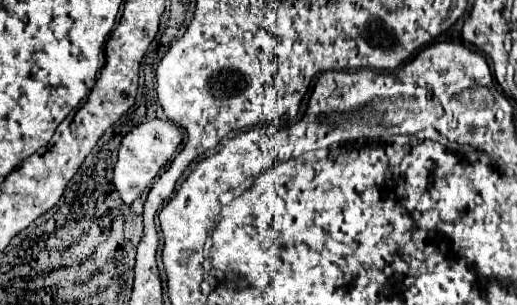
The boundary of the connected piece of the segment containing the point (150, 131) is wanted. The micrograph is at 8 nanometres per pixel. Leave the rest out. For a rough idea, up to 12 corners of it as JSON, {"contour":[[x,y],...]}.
{"contour":[[151,119],[123,137],[113,185],[131,205],[171,163],[181,127]]}

